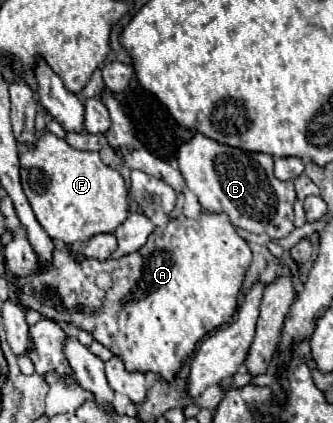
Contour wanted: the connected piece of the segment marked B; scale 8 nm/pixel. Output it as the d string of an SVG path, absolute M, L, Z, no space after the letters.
M196 133L192 141L180 147L178 165L188 189L208 213L226 213L234 227L258 235L268 233L270 239L282 239L294 231L294 185L292 181L278 181L274 177L274 159L270 155L220 145Z

